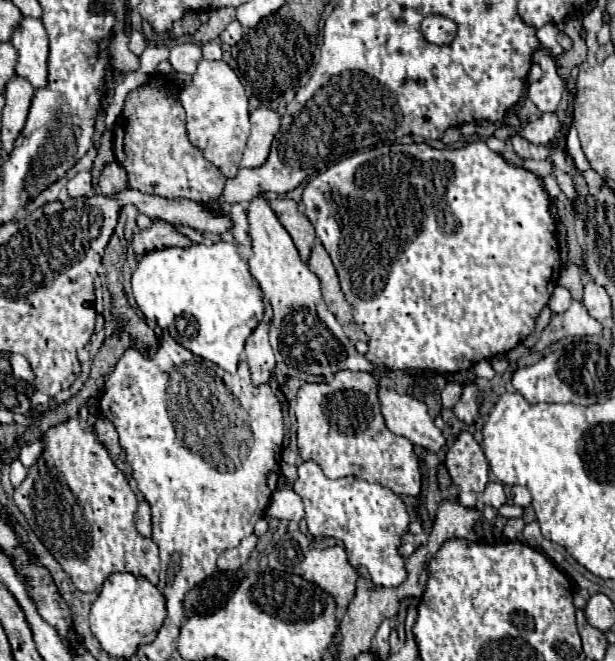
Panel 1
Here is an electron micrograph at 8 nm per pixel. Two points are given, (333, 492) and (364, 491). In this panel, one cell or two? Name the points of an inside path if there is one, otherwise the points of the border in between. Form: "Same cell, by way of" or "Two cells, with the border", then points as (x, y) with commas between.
Same cell, by way of (363, 487)

